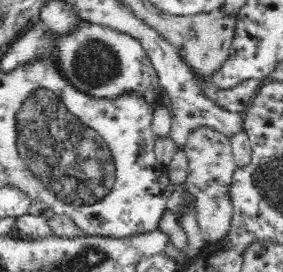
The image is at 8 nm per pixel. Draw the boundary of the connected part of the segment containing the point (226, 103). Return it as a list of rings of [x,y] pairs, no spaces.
[[[195,76],[201,93],[210,101],[217,103],[217,106],[227,110],[227,112],[240,113],[249,108],[249,103],[257,94],[259,87],[263,84],[257,79],[249,79],[240,82],[237,86],[222,89],[215,86],[209,78]]]

